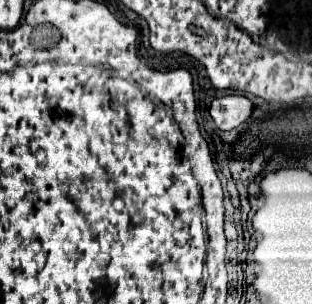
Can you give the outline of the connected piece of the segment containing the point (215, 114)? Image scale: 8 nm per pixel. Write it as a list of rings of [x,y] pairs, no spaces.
[[[221,96],[211,102],[211,118],[215,120],[217,128],[221,130],[233,130],[241,122],[245,122],[251,116],[253,104],[245,96]]]

